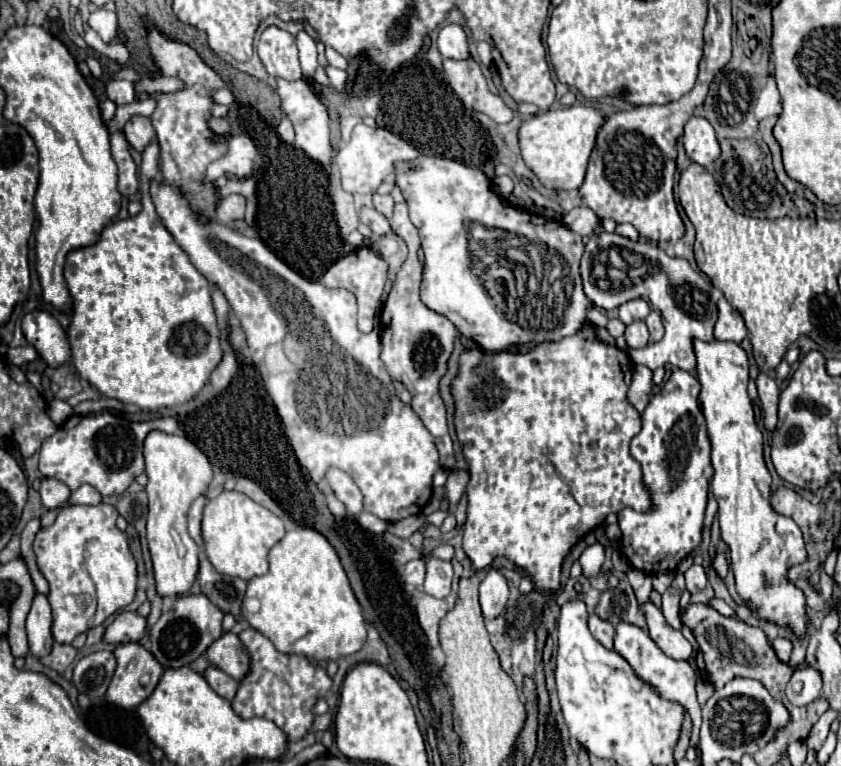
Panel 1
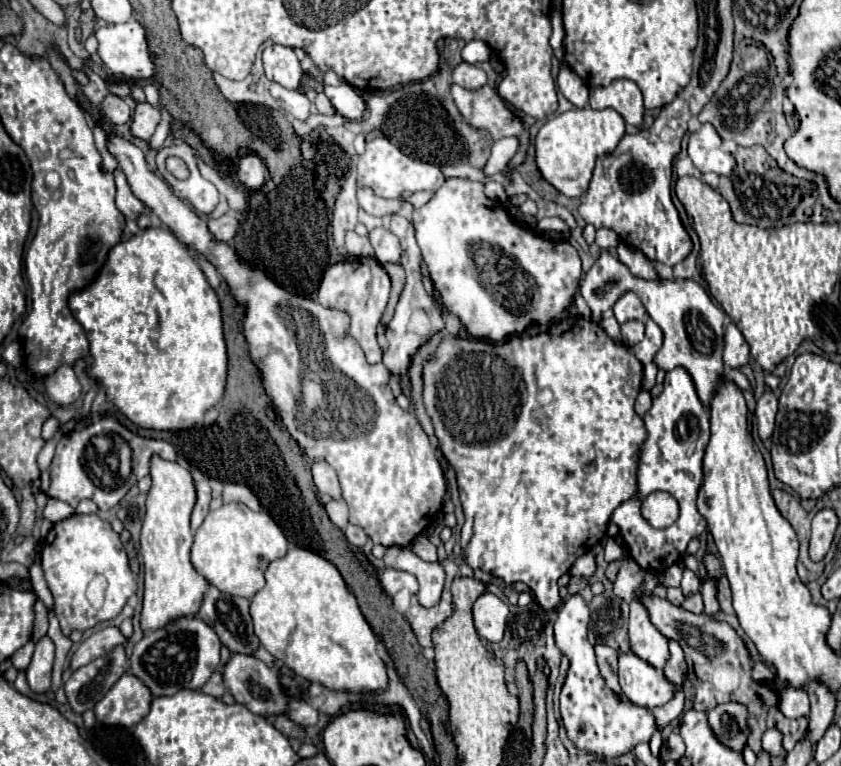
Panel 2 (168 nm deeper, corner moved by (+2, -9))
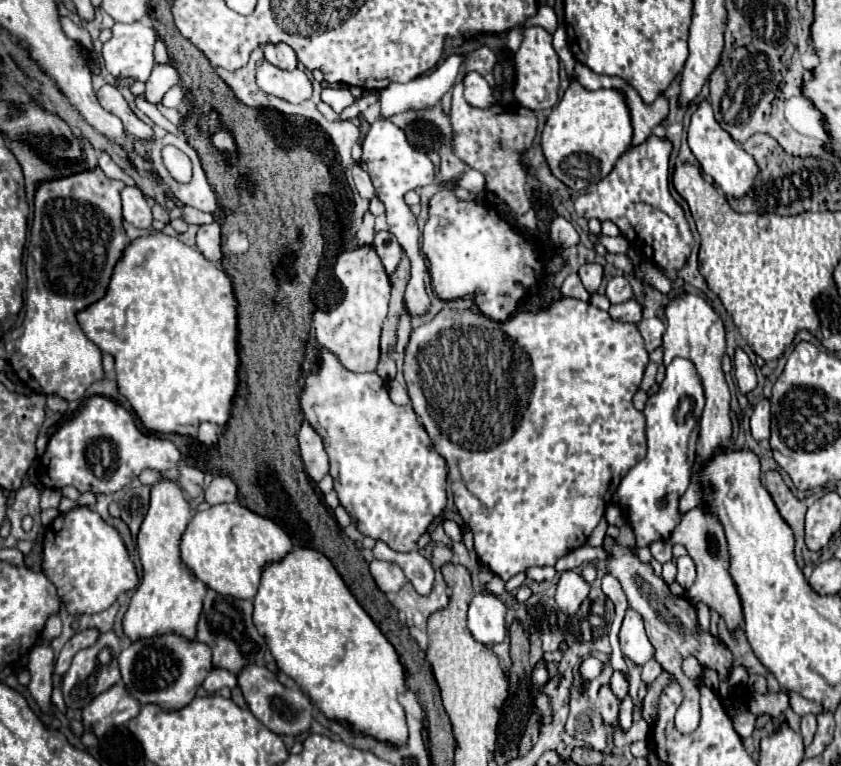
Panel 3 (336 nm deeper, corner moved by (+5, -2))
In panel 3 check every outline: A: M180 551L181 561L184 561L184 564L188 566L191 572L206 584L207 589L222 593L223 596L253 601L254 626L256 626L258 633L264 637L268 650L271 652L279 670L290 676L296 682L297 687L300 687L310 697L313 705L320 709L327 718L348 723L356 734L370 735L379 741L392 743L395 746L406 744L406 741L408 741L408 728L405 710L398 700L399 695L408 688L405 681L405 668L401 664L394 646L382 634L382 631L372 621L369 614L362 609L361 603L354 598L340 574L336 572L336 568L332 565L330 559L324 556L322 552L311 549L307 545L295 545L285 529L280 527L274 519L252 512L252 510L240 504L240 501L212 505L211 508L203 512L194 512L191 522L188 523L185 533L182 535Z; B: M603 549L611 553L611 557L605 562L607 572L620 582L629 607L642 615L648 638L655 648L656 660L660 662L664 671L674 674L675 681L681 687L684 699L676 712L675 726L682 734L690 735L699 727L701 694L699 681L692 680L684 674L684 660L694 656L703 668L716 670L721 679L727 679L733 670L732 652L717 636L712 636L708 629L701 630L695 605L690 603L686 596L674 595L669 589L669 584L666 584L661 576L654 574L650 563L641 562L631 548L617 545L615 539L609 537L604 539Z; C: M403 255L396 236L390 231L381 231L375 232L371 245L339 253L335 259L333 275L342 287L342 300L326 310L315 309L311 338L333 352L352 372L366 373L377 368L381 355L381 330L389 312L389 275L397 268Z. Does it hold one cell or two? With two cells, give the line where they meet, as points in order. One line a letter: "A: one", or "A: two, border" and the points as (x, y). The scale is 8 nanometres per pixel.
A: two, border (295, 545), (282, 557), (269, 562), (261, 570), (259, 584), (253, 600)
B: one
C: two, border (371, 245), (379, 260), (388, 275)

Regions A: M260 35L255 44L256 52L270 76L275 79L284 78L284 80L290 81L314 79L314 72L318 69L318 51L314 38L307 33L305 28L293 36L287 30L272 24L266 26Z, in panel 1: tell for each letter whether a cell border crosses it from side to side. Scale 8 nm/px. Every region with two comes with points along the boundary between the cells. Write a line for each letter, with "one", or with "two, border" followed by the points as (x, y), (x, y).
A: two, border (296, 36), (295, 45), (302, 78)

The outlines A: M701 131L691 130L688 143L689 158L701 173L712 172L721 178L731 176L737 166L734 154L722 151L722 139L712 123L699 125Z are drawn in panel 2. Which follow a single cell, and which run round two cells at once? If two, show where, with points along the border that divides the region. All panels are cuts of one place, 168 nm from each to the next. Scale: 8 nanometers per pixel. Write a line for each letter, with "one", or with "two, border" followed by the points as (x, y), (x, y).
A: one

